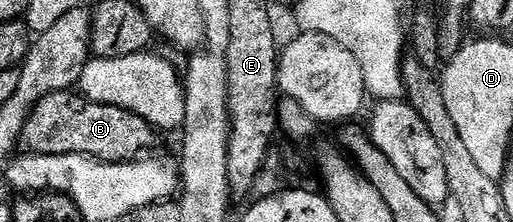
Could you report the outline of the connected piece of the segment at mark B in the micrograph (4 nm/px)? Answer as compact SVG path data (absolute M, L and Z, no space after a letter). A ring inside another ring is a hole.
M68 91L49 94L35 103L21 131L19 145L29 155L83 155L112 165L124 165L148 154L148 149L157 141L156 136L153 126L142 117Z

